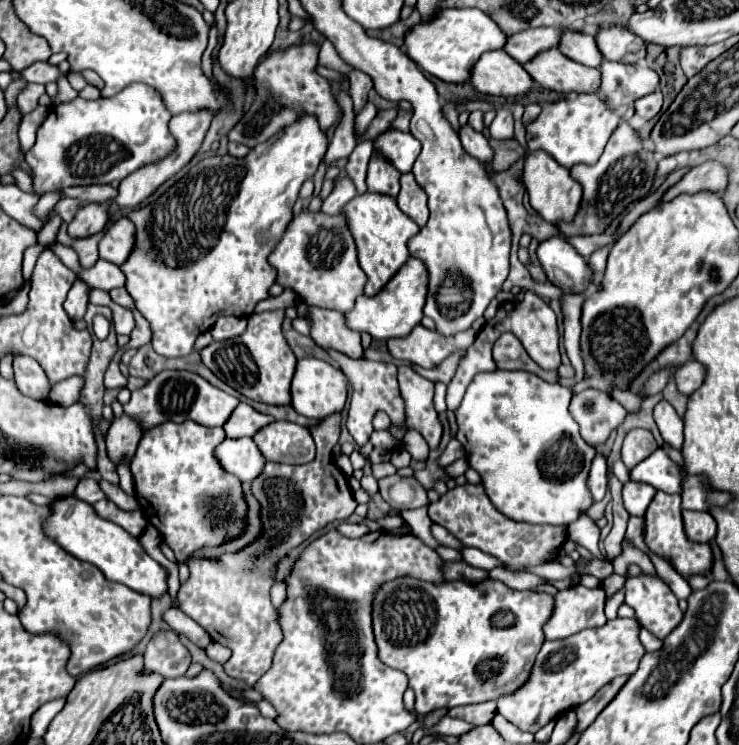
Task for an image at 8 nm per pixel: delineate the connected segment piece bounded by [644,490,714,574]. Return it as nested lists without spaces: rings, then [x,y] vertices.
[[[656,492],[656,498],[652,500],[652,504],[646,510],[644,516],[644,540],[648,544],[648,548],[656,554],[664,554],[676,568],[676,572],[680,574],[706,574],[712,568],[714,556],[712,556],[712,548],[710,544],[698,544],[698,542],[690,542],[684,534],[684,524],[682,524],[682,516],[680,516],[680,496],[668,496],[666,492]]]

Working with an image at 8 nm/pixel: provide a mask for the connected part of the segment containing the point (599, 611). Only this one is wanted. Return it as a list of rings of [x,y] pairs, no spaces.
[[[570,586],[554,594],[554,610],[544,624],[544,636],[548,640],[558,640],[572,636],[584,628],[594,628],[606,624],[604,616],[606,594],[598,588]]]

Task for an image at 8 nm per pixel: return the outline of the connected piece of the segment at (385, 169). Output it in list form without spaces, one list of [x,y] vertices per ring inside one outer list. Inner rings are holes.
[[[376,154],[376,158],[370,160],[366,184],[368,184],[368,192],[386,194],[386,196],[396,198],[400,192],[400,172],[396,172],[396,168],[388,164],[388,160]]]

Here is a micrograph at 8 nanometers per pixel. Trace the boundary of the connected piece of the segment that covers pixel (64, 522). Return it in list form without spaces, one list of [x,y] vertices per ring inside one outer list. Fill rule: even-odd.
[[[76,496],[56,498],[50,504],[50,516],[44,520],[42,528],[44,528],[44,534],[52,540],[58,540],[58,544],[66,552],[70,552],[72,556],[76,556],[84,562],[98,566],[102,570],[102,574],[112,582],[120,582],[120,584],[124,584],[136,592],[148,594],[148,596],[160,596],[168,590],[166,570],[144,552],[138,538],[130,536],[118,524],[98,516],[92,504],[82,502]]]

